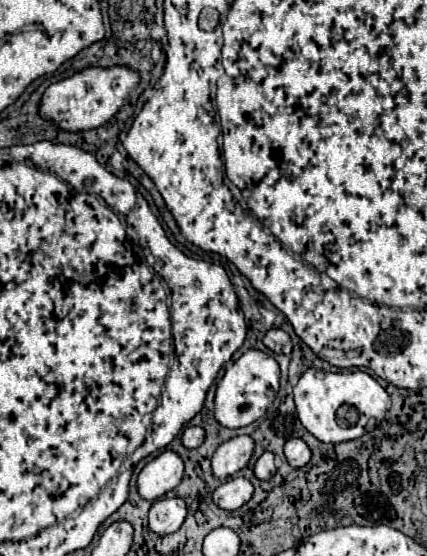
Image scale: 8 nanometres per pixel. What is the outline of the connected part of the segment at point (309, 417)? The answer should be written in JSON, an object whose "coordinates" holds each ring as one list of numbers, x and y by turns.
{"coordinates":[[309,369,295,385,293,395,301,425,323,443,343,443,373,431,383,421,383,409,387,413,391,405,387,391,365,371,325,373,319,369]]}

